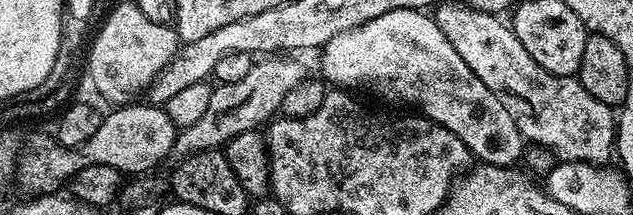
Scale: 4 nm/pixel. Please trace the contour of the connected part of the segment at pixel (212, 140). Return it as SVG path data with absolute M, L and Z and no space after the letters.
M276 53L253 62L250 73L246 73L242 81L213 86L210 105L206 105L206 113L202 113L202 117L198 117L194 125L177 130L171 158L179 161L194 153L214 151L223 148L234 137L238 137L238 133L263 128L279 112L282 97L286 97L287 91L293 85L298 85L298 81L309 78L313 74L313 64L311 67L304 59L307 58Z

